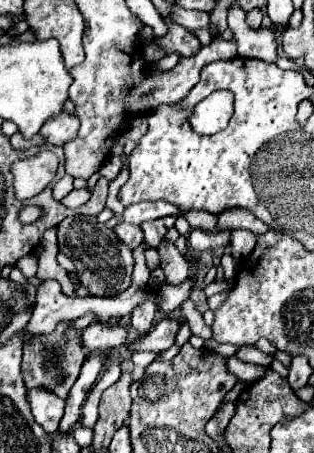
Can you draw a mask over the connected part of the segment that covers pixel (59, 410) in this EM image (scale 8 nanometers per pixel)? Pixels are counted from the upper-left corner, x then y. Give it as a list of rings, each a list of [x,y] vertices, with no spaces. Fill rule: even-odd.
[[[29,388],[27,402],[31,406],[33,416],[37,418],[37,424],[49,434],[55,434],[59,428],[59,420],[63,416],[65,402],[47,388]]]

